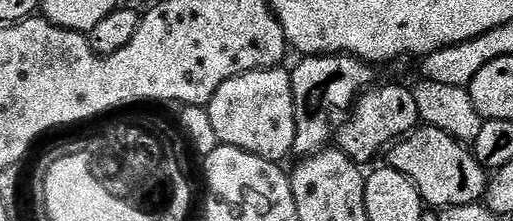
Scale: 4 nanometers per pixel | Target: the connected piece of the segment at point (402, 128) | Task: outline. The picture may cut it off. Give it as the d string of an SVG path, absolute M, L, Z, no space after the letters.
M385 83L382 87L370 86L357 96L356 103L348 112L345 124L338 126L335 131L336 150L342 151L351 161L358 165L366 165L377 154L384 152L386 148L404 139L405 136L417 130L421 123L419 105L415 105L415 97L407 86L400 87L397 83Z

